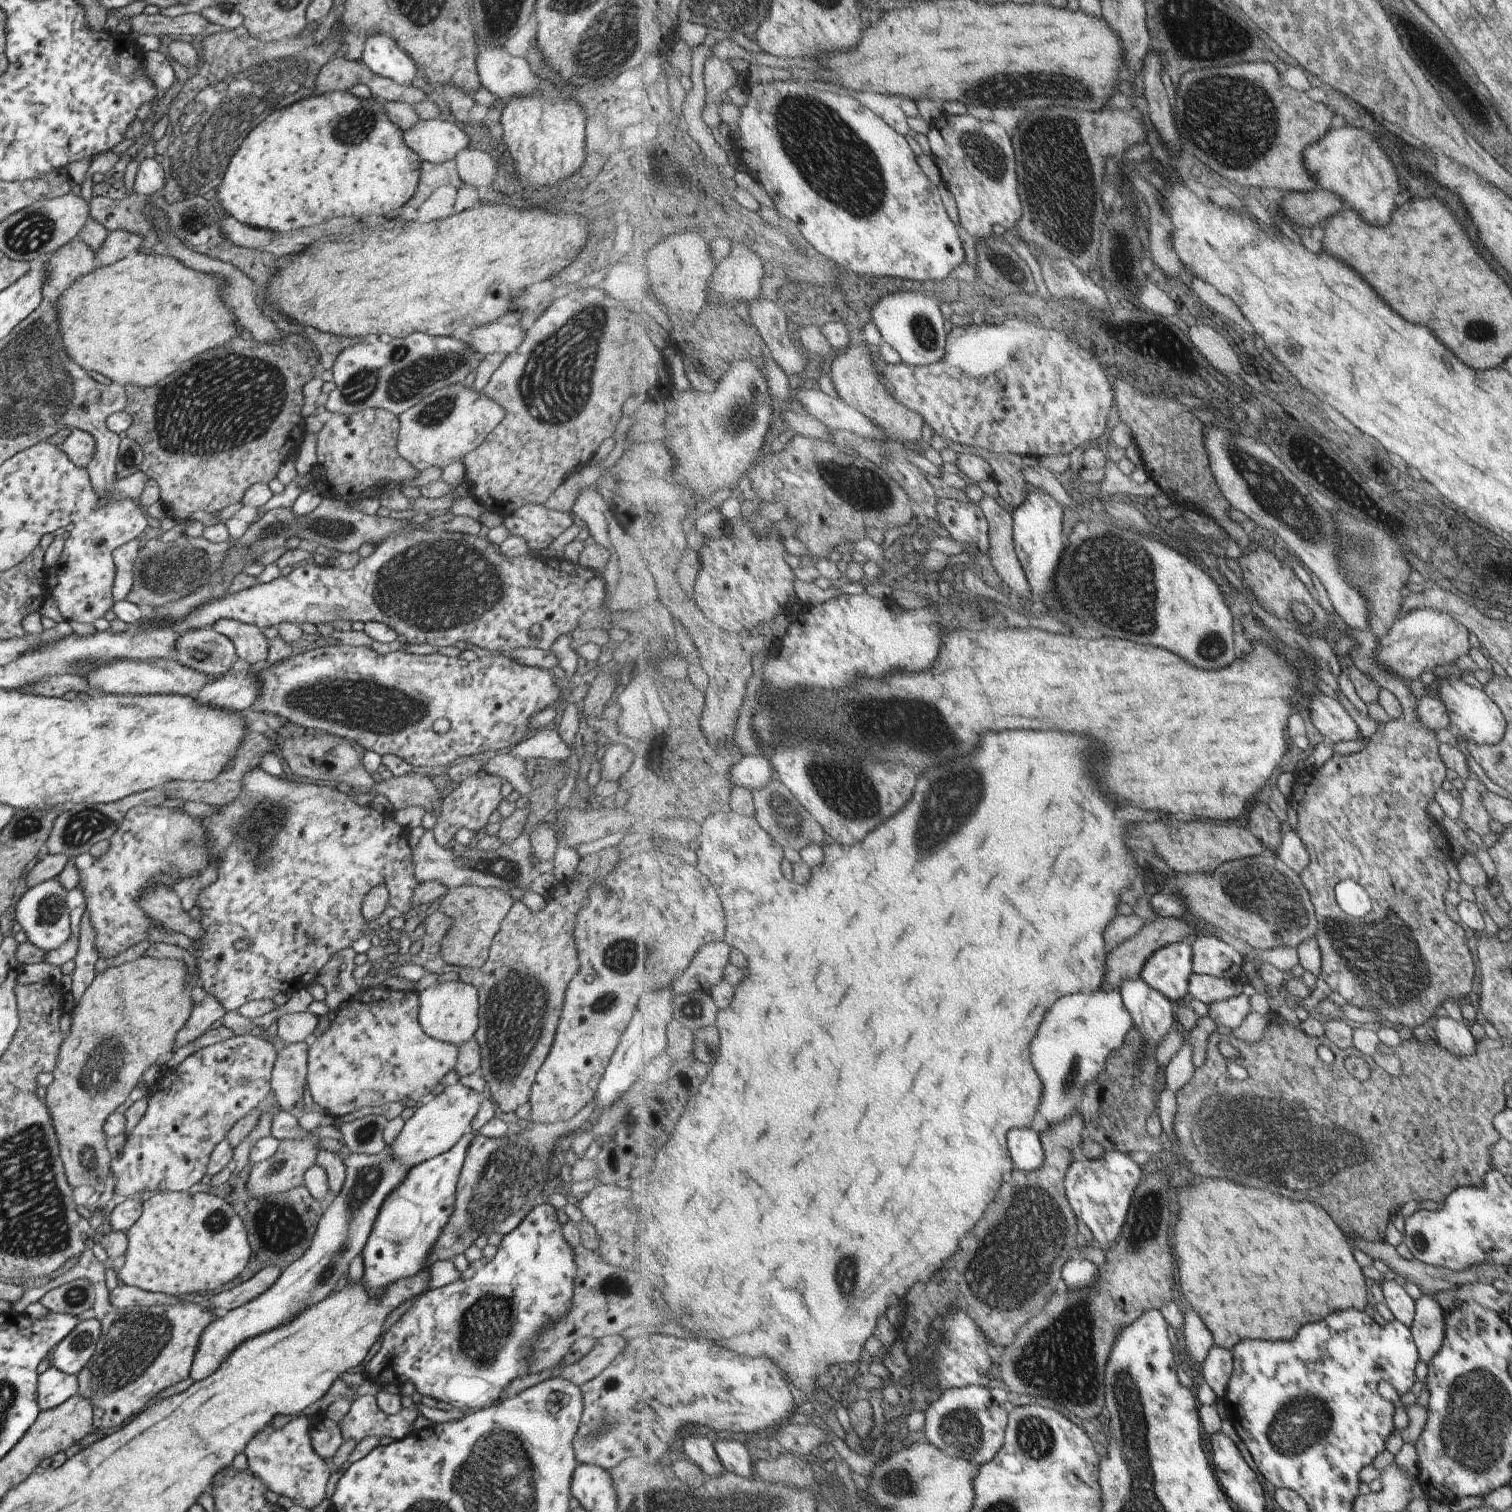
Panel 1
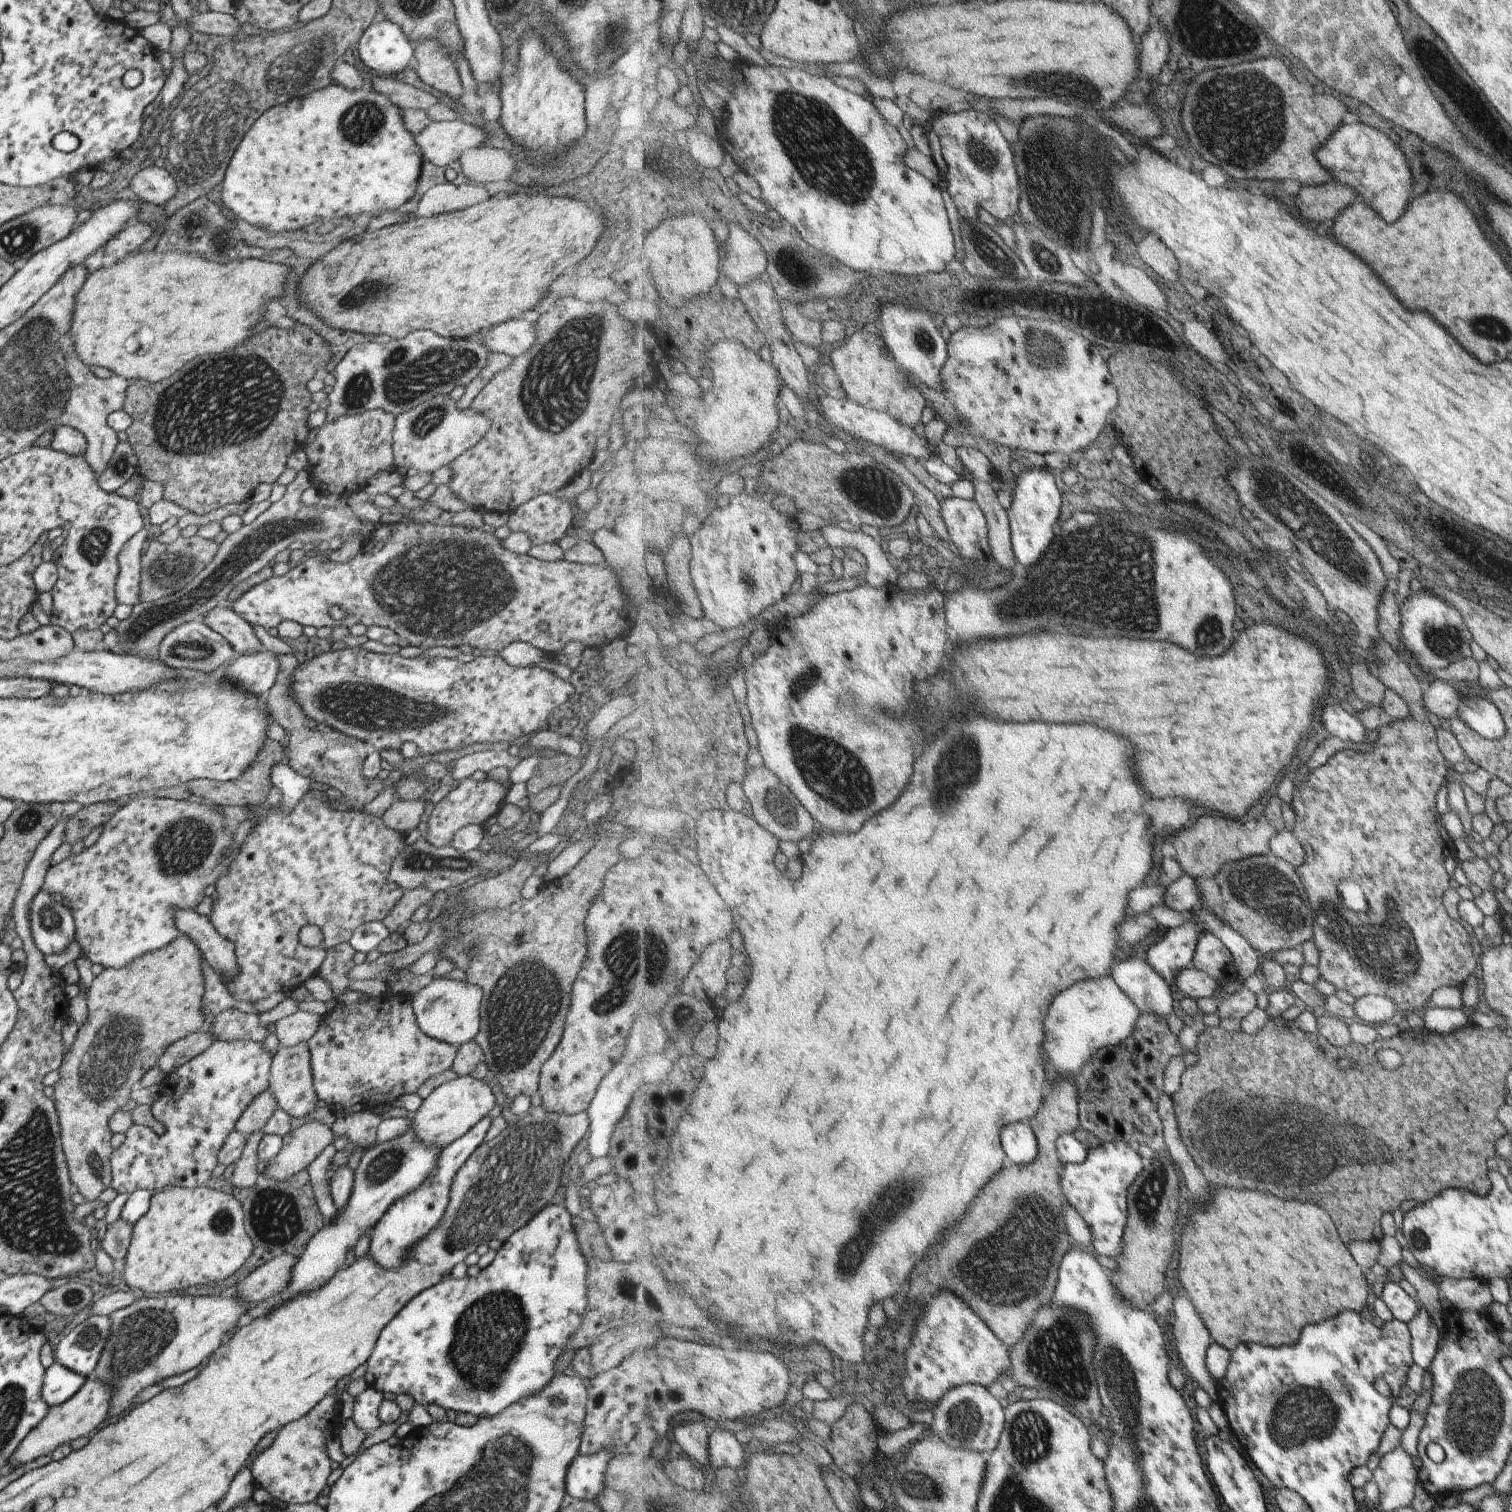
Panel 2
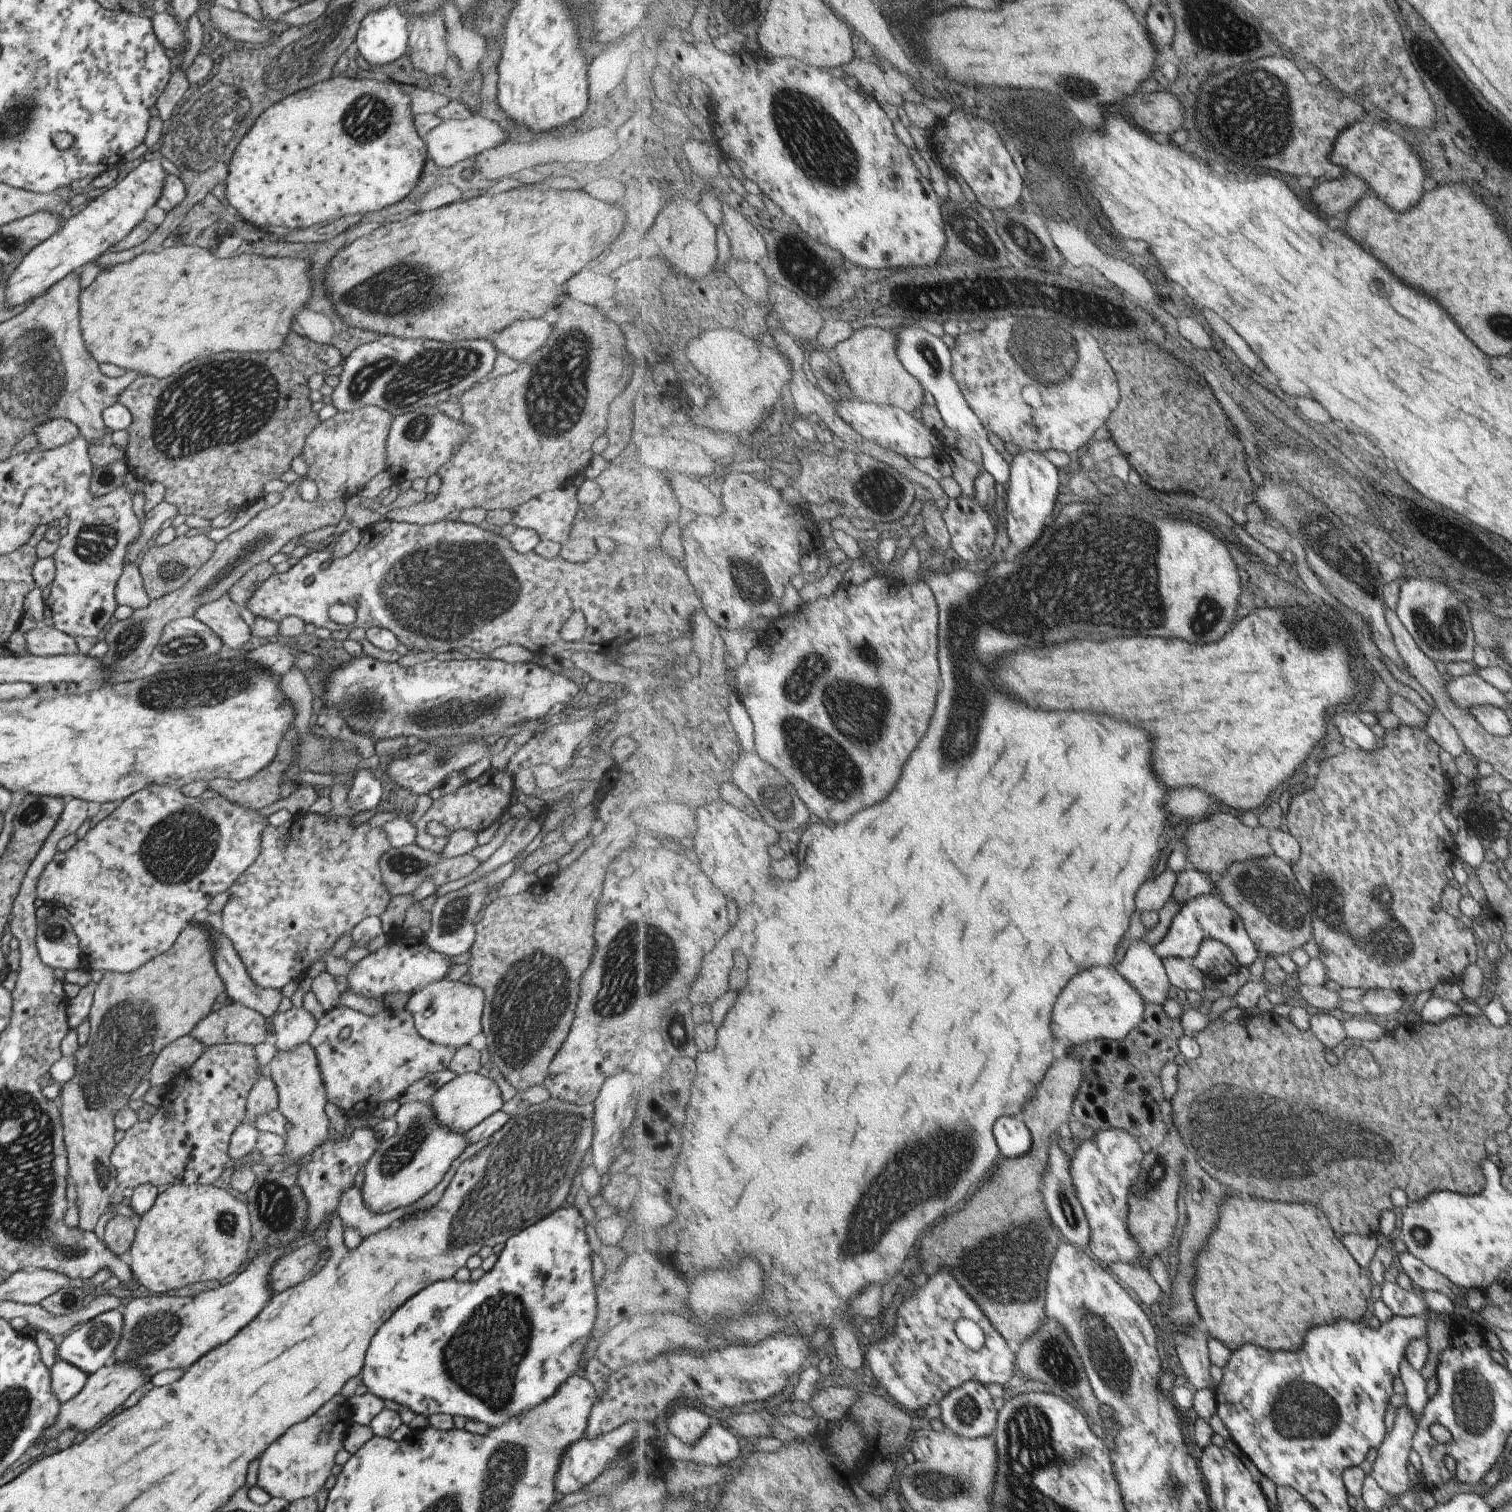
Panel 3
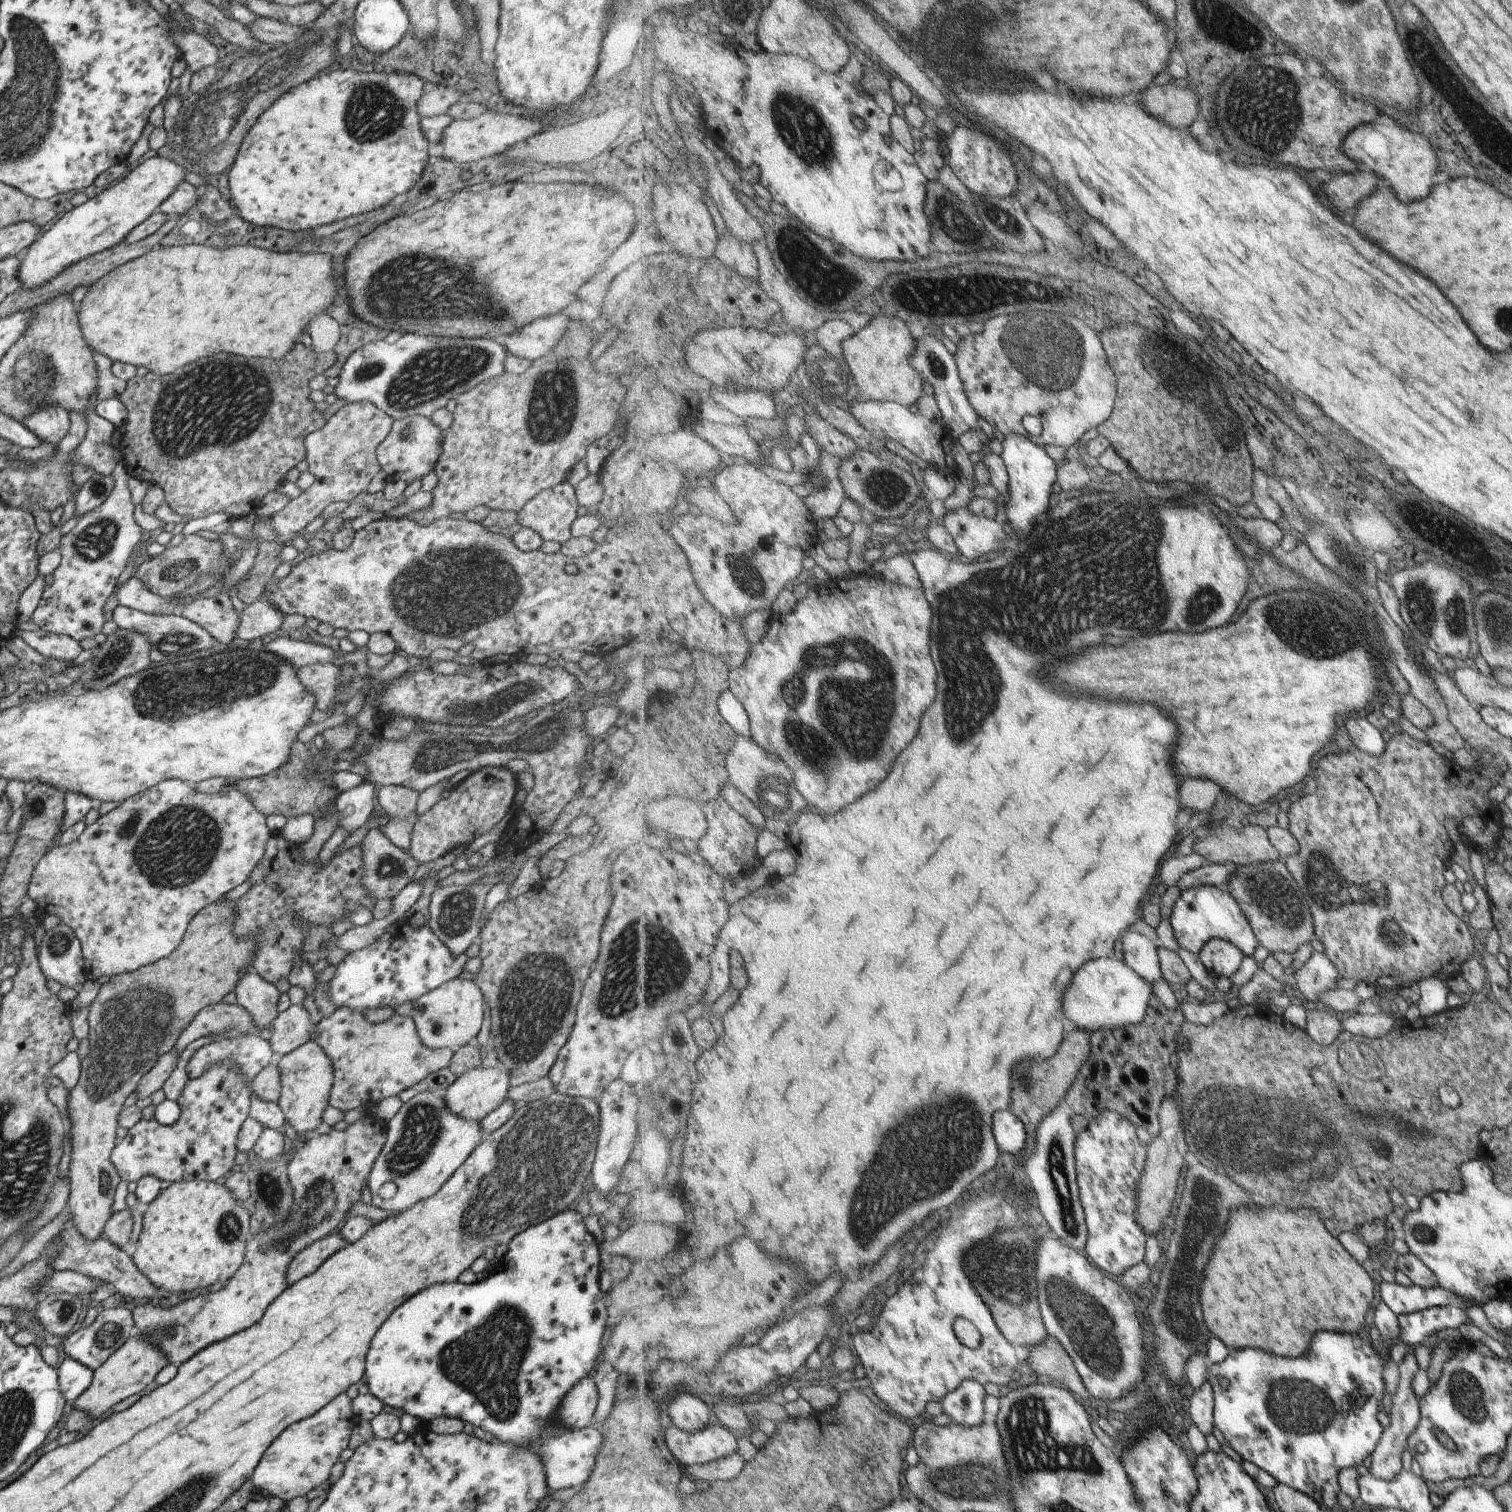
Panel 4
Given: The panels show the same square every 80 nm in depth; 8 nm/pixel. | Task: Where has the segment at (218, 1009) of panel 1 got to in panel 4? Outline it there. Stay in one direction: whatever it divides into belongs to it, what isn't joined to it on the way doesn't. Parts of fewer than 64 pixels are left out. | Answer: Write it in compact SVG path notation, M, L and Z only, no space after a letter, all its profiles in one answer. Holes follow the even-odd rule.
M178 779L160 781L153 787L139 792L123 800L117 808L100 816L96 822L87 826L73 843L56 844L42 857L33 870L31 881L27 888L30 912L34 916L44 918L49 914L60 916L60 925L68 925L80 941L81 951L85 962L84 974L90 979L99 976L127 973L140 967L156 962L170 954L180 944L187 931L190 921L207 906L219 902L226 892L240 886L250 876L265 853L271 830L267 825L267 817L254 808L253 802L242 791L226 788L226 792L199 793L191 783Z

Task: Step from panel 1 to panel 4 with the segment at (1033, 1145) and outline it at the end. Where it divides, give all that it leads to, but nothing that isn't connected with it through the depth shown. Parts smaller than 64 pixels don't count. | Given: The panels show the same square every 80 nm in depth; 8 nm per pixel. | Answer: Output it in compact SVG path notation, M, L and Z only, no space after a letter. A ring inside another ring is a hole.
M1013 1110L998 1112L993 1127L1003 1152L1016 1155L1030 1146L1028 1129Z

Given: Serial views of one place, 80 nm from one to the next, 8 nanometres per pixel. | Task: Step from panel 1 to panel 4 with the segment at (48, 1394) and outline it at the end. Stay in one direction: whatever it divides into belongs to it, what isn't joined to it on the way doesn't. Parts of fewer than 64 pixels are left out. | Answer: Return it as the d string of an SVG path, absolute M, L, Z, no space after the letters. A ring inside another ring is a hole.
M70 1357L62 1360L56 1370L62 1396L68 1402L78 1398L91 1385L94 1371Z

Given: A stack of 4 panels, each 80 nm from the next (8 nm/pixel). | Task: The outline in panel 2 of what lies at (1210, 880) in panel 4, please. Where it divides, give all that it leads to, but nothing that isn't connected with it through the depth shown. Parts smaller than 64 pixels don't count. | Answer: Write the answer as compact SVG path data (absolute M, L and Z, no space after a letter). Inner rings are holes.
M1184 874L1167 888L1165 904L1174 910L1191 913L1203 907L1203 898L1199 889L1198 879Z

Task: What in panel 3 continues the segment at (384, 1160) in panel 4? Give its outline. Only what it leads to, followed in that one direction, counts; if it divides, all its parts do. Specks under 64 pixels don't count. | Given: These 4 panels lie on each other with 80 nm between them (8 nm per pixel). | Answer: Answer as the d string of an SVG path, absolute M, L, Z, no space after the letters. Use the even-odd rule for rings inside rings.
M412 1101L400 1105L394 1117L398 1123L395 1134L383 1142L378 1142L373 1155L363 1168L363 1205L379 1215L402 1206L410 1206L418 1198L426 1196L442 1182L448 1168L468 1146L465 1133L455 1133L436 1124L429 1101Z

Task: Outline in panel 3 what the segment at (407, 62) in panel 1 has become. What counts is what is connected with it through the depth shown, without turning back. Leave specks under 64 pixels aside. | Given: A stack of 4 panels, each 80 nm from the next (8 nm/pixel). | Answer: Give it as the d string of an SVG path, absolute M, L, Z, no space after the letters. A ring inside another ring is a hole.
M396 4L370 11L357 30L356 48L364 60L380 66L400 59L409 50L410 20Z

